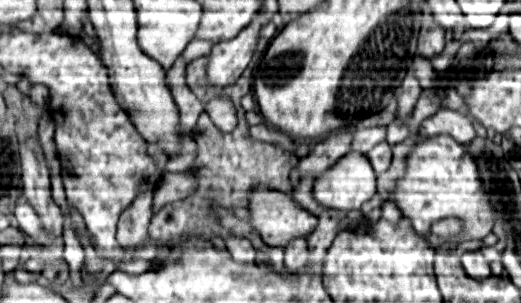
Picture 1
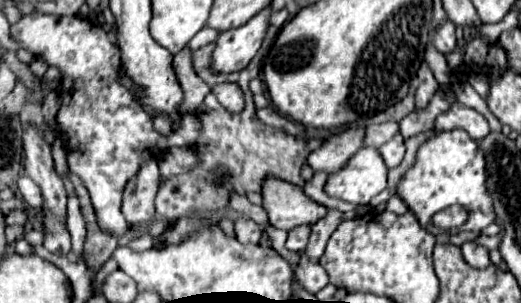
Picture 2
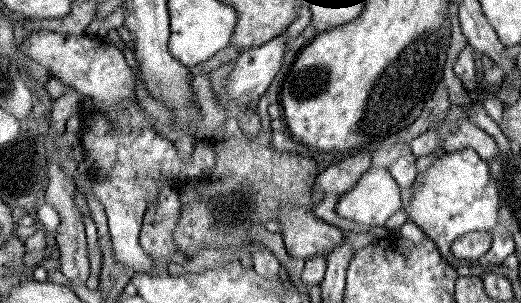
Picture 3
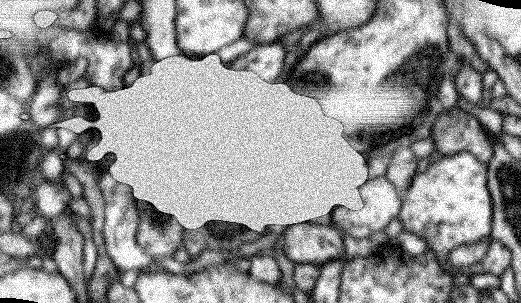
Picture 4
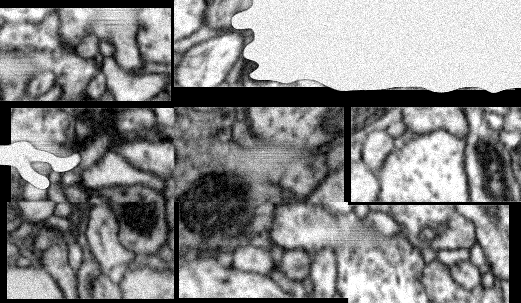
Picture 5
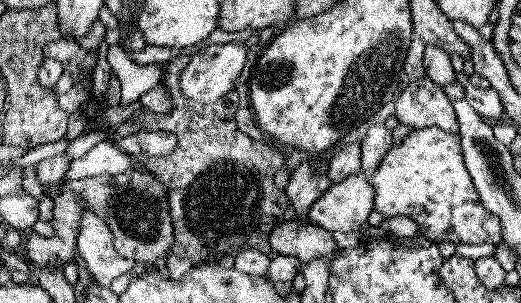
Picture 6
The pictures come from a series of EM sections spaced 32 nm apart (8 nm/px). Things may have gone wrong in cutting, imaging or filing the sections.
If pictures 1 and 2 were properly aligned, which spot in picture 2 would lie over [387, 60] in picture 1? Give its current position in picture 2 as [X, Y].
[400, 50]

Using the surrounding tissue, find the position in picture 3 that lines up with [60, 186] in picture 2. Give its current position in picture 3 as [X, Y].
[79, 212]

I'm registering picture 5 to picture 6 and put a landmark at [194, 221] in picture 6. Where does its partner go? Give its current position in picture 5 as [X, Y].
[188, 222]

